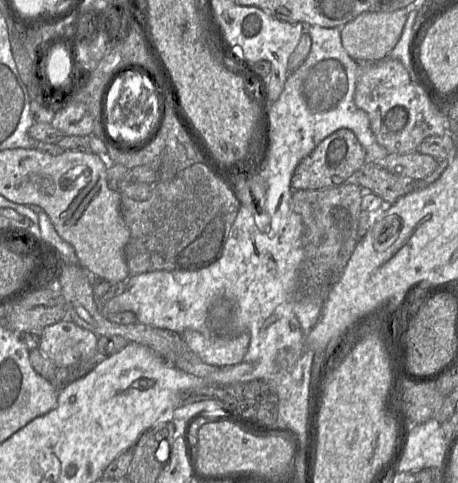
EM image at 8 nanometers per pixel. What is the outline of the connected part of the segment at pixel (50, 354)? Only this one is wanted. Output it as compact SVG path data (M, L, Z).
M62 320L40 332L38 349L57 367L75 364L97 350L98 336L70 320Z

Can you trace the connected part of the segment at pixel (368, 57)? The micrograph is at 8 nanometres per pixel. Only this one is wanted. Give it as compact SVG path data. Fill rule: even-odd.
M409 9L390 12L364 12L340 28L341 42L349 56L357 62L378 62L386 57L399 42L408 19Z

